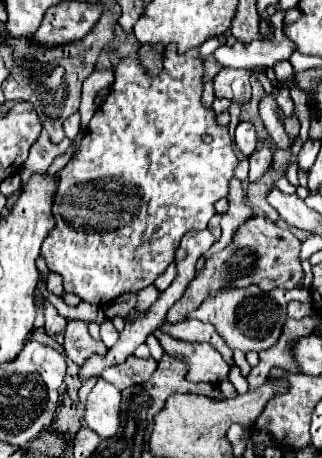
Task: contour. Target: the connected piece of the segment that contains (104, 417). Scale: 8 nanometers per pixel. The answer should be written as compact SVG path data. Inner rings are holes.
M98 377L94 389L86 401L86 423L92 431L96 431L102 439L108 439L116 433L120 415L120 391Z

